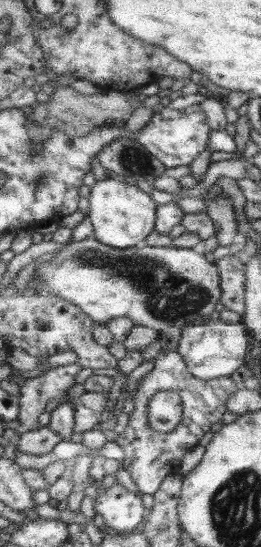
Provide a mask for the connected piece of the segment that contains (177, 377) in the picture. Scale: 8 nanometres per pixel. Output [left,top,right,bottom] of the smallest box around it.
[116,350,240,495]

